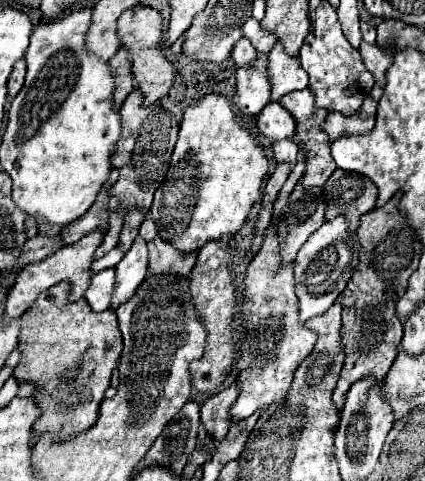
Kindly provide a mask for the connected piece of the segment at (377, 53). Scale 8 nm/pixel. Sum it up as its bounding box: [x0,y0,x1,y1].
[359,41,393,101]

